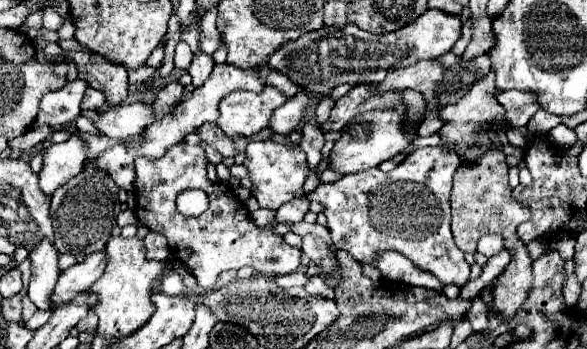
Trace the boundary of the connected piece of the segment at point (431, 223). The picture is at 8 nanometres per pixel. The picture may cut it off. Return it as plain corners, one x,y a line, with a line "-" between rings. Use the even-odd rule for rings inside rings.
424,147
410,153
396,169
382,173
380,169
370,169
354,175
346,175
336,183
322,183
314,193
308,195
310,201
320,201
324,205
324,215
328,219
328,231
338,249
350,251
360,263
376,263
378,255
384,251
398,251
406,255
416,267
436,275
442,283
466,283
470,275
470,265
464,253
454,245
450,233
450,189
452,175
460,159
456,153
444,147

